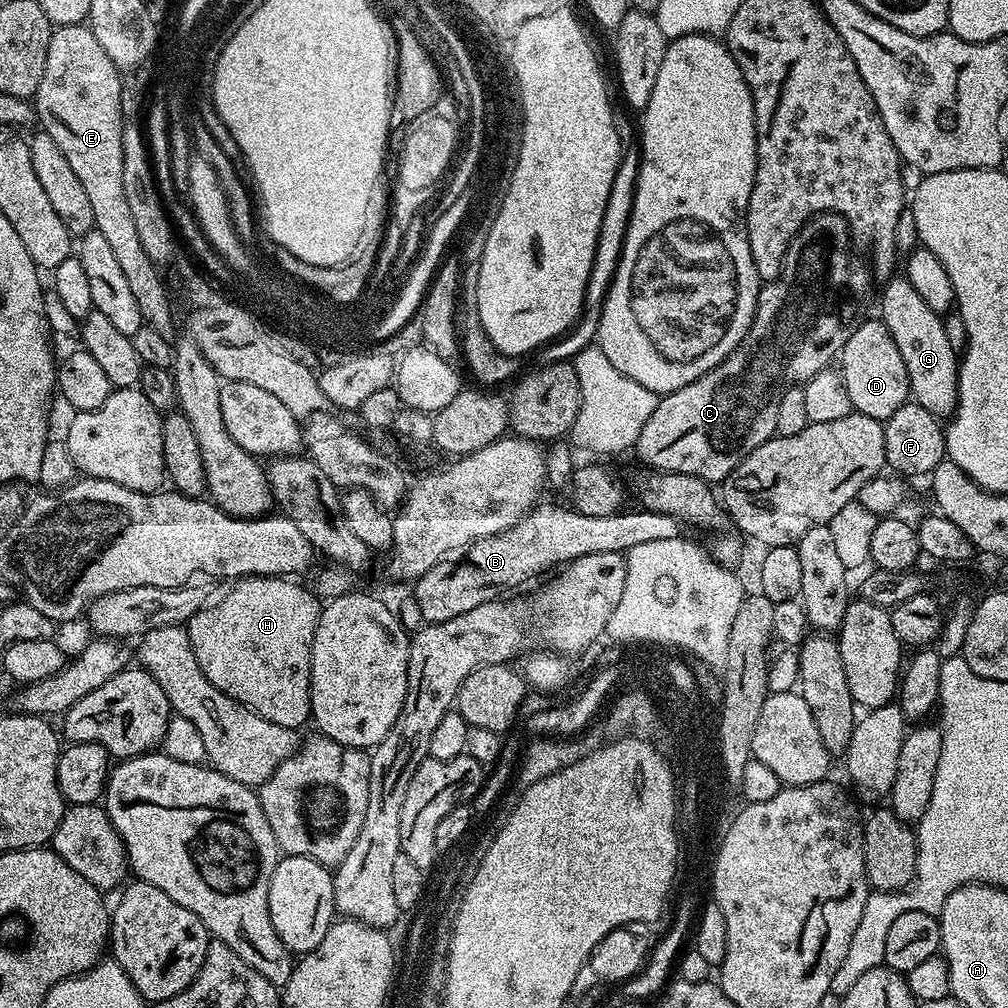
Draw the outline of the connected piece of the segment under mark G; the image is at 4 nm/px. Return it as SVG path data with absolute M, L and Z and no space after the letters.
M893 278L883 288L878 316L883 320L886 330L890 330L890 338L894 338L894 343L902 354L911 399L937 418L951 417L958 402L960 365L958 353L946 339L941 313L930 310L930 306L926 306L925 300L906 279Z

